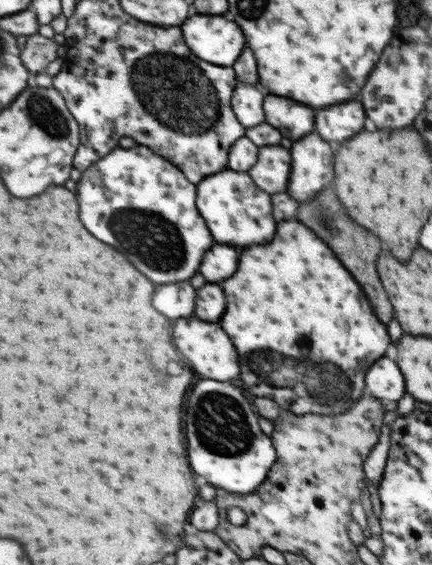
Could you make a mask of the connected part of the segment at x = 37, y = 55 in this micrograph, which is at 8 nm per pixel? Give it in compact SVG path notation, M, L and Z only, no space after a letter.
M40 33L30 35L23 50L24 68L32 71L33 74L42 73L42 70L58 58L56 54L58 43L54 39L46 38Z

